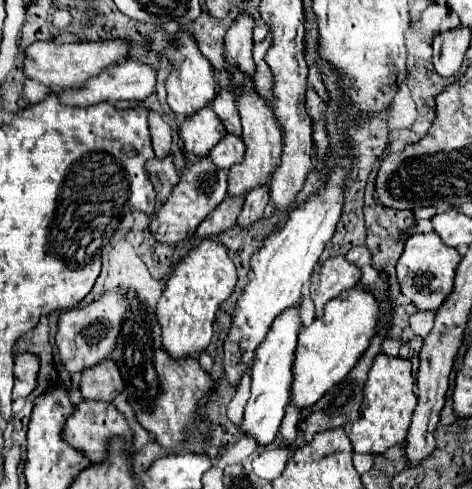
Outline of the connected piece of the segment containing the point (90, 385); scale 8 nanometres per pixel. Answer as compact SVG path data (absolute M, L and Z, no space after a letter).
M104 360L82 372L80 394L84 400L112 402L122 390L124 382L114 360Z

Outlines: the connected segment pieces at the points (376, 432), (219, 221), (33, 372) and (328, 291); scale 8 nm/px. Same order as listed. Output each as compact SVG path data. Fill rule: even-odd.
M386 354L376 356L364 386L360 416L350 426L350 442L356 452L378 456L378 454L384 454L388 448L402 444L406 440L412 412L418 402L414 392L414 378L410 370L412 370L412 364L404 358L390 358Z
M226 196L214 210L204 218L204 222L196 228L198 238L208 238L208 236L218 236L226 228L236 224L236 218L244 206L242 196Z
M20 352L14 358L14 392L12 398L26 398L36 388L38 356L32 352Z
M334 256L320 266L318 282L310 286L316 316L322 316L322 308L328 300L340 296L344 290L354 288L362 280L360 266L348 262L344 256Z

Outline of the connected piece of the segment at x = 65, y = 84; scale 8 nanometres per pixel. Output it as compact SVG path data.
M52 40L48 42L36 42L26 48L24 56L24 68L28 78L46 84L46 86L60 86L60 88L74 88L82 86L88 78L100 74L100 70L126 60L128 44L122 40L106 40L106 42L72 42L72 44L56 44Z

